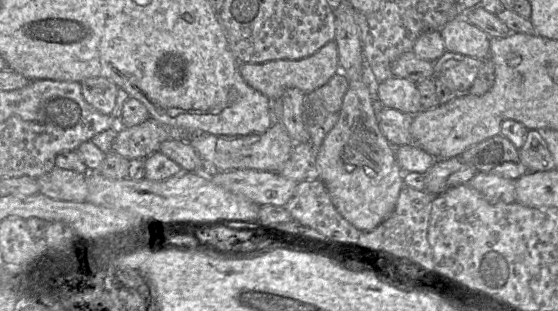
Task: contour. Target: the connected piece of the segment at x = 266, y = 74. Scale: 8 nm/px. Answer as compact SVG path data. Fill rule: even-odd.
M333 40L305 58L271 60L264 63L239 63L238 69L249 86L267 96L271 101L281 98L289 88L298 88L307 94L326 84L339 71L338 46Z

